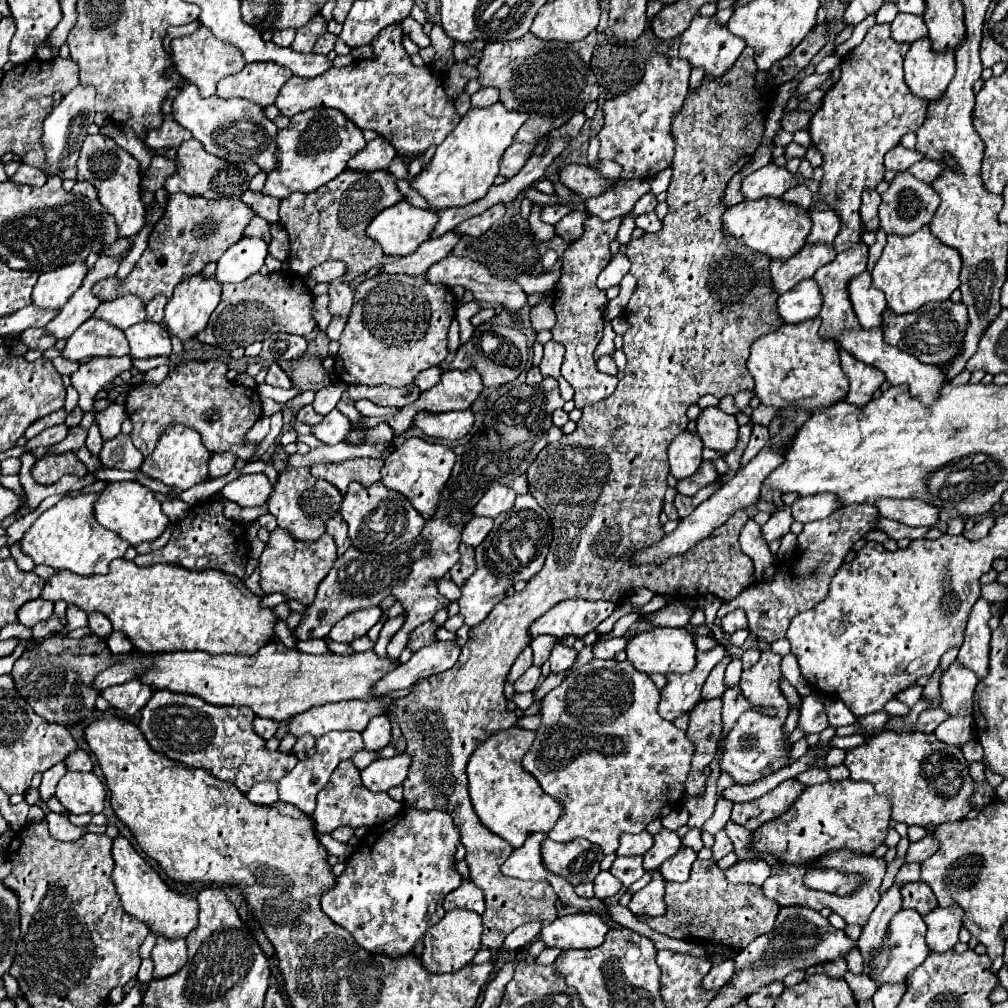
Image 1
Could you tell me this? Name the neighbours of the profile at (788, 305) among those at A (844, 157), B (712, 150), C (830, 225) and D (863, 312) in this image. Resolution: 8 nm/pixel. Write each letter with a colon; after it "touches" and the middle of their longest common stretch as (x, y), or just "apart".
A: touches (821, 294)
B: touches (778, 311)
C: apart
D: apart

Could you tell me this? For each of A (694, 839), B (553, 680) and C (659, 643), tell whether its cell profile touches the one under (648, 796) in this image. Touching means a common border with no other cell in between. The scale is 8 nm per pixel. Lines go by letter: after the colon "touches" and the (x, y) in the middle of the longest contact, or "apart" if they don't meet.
A: apart
B: touches (555, 686)
C: touches (635, 668)

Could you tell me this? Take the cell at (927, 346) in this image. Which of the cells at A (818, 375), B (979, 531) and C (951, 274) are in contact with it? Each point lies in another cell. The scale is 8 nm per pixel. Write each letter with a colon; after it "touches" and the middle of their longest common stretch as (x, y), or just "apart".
A: apart
B: apart
C: touches (917, 309)

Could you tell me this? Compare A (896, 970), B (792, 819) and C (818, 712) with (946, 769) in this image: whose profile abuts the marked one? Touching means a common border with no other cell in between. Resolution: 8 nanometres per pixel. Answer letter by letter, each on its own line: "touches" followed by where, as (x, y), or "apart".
A: apart
B: touches (875, 791)
C: apart

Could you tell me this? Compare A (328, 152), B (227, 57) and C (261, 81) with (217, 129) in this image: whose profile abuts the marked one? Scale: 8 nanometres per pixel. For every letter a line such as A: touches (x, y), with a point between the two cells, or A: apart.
A: touches (275, 152)
B: touches (198, 88)
C: touches (240, 97)

